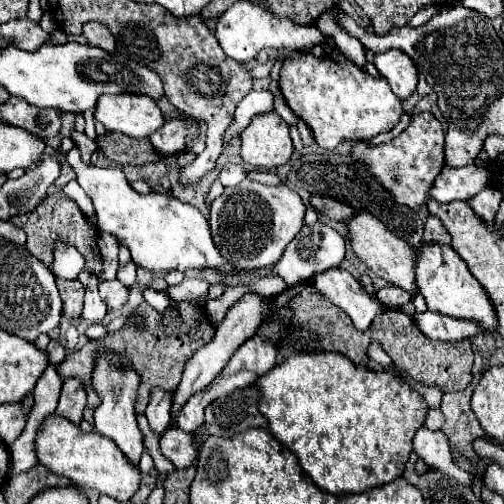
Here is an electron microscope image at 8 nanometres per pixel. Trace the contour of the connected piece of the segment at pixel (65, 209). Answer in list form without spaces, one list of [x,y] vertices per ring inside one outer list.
[[[54,192],[48,194],[44,198],[44,202],[34,208],[28,214],[18,214],[10,218],[12,224],[18,224],[28,240],[26,240],[26,248],[32,256],[36,256],[38,260],[42,260],[44,264],[52,264],[54,262],[54,246],[58,240],[66,240],[66,244],[74,244],[74,248],[78,248],[78,252],[82,252],[86,264],[84,270],[98,274],[102,270],[102,256],[100,256],[100,248],[98,248],[98,228],[82,214],[82,210],[78,208],[78,204],[70,198],[66,198],[62,192]]]

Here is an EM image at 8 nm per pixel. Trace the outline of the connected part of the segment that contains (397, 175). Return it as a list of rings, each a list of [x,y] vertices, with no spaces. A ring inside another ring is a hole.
[[[422,112],[414,116],[410,126],[400,136],[386,144],[354,142],[350,156],[370,170],[382,188],[394,196],[394,202],[418,212],[430,200],[428,192],[444,166],[444,132],[432,112]]]

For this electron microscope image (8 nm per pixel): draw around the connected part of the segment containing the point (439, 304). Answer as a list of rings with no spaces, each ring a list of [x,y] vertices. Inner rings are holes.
[[[422,244],[418,248],[418,258],[416,258],[416,286],[418,294],[424,296],[428,310],[454,316],[454,318],[466,318],[466,320],[476,320],[482,324],[486,332],[496,330],[496,314],[490,304],[488,294],[484,288],[478,284],[478,280],[468,272],[466,262],[452,250],[452,246],[444,244]]]

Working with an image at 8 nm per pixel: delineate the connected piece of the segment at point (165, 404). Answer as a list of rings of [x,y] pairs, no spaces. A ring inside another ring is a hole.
[[[154,390],[150,396],[150,404],[146,408],[146,418],[150,428],[156,434],[162,434],[170,424],[170,406],[172,406],[172,394],[164,390]]]

